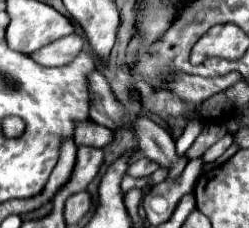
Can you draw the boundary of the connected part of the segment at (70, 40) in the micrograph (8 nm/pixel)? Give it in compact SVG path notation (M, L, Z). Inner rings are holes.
M67 35L59 41L53 41L45 49L35 51L31 57L45 67L63 67L71 63L83 49L83 39L79 35Z

